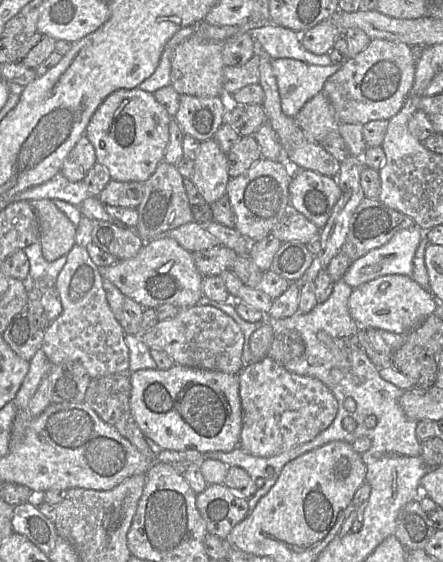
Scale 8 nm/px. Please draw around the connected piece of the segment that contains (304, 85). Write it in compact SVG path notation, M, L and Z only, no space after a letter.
M343 57L341 63L329 66L310 65L291 58L272 59L282 112L294 118L307 101L323 91L325 81L346 59Z

